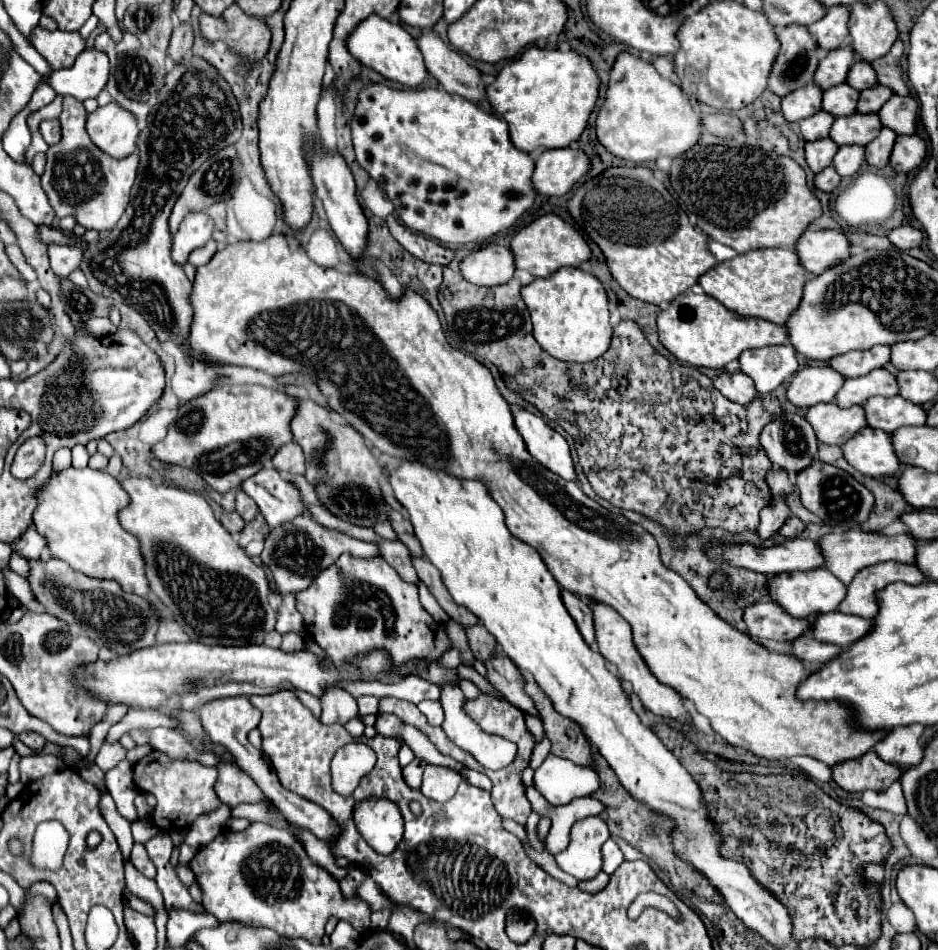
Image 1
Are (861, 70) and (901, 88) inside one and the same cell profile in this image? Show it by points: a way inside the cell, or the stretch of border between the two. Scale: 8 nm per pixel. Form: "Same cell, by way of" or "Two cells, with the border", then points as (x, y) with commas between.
Two cells, with the border (871, 62), (873, 68), (875, 69), (876, 75), (878, 76), (878, 82)

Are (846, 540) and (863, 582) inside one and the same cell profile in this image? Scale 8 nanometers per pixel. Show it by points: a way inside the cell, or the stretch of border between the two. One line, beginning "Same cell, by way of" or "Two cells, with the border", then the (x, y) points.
Two cells, with the border (847, 586), (852, 582), (855, 574), (860, 569), (871, 567), (878, 563), (897, 561), (898, 563), (915, 564)

